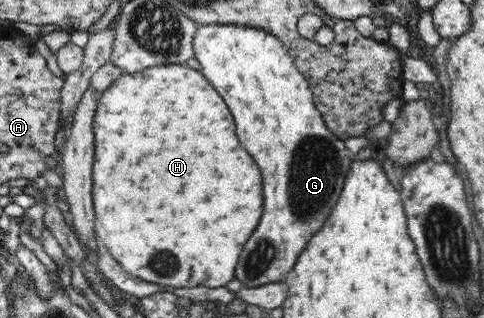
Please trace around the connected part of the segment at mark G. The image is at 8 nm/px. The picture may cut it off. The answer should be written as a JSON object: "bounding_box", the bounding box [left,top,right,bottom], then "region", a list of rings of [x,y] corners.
{"bounding_box":[192,22,352,288],"region":[[[196,22],[196,26],[197,31],[192,39],[194,57],[201,65],[202,74],[219,91],[229,111],[233,113],[237,135],[243,147],[253,155],[253,159],[257,159],[263,173],[265,211],[257,233],[253,233],[253,237],[245,245],[241,263],[237,267],[237,277],[247,288],[283,282],[285,273],[290,273],[293,269],[299,253],[305,250],[309,237],[313,231],[317,231],[317,227],[321,227],[321,221],[329,213],[329,207],[337,201],[345,183],[343,179],[349,173],[352,155],[345,148],[344,142],[325,126],[308,80],[295,65],[287,46],[273,32],[221,23]]]}

